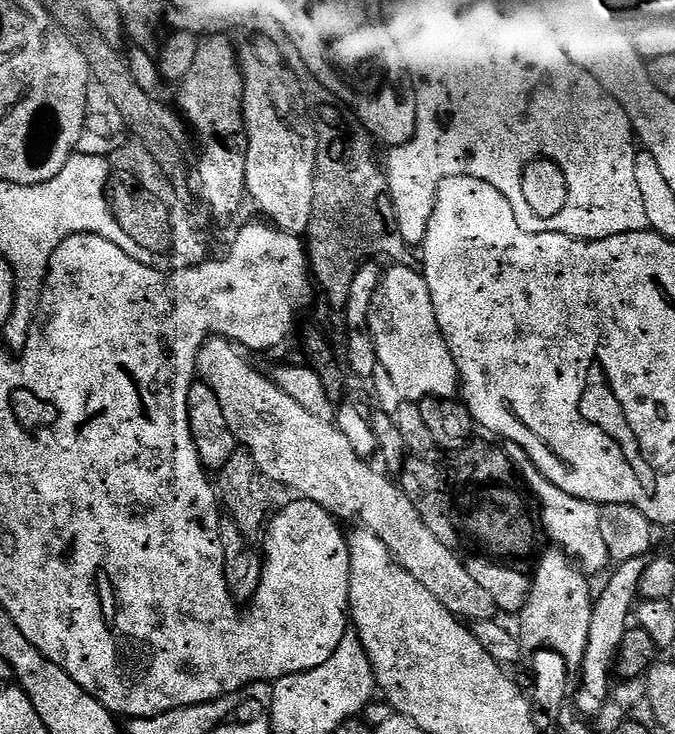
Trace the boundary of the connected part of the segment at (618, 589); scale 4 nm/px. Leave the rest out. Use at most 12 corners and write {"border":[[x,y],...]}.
{"border":[[647,555],[617,565],[593,603],[575,709],[598,715]]}

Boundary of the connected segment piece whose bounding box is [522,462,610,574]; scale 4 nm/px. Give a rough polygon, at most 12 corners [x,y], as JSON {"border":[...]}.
{"border":[[522,480],[553,545],[585,573],[609,567],[601,509],[551,484]]}

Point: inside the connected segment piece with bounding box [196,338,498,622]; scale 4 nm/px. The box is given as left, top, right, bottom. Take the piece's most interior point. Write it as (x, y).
(291, 447)

